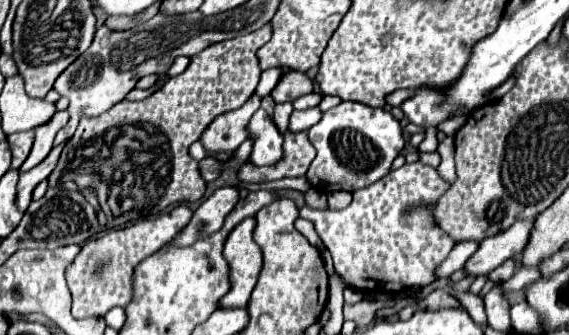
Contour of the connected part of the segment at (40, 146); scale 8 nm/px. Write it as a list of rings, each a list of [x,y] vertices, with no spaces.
[[[65,111],[56,112],[54,118],[48,122],[48,124],[40,124],[40,128],[34,128],[34,146],[32,146],[32,152],[30,156],[26,158],[26,164],[20,166],[20,172],[28,170],[28,168],[34,168],[36,164],[40,164],[46,154],[52,150],[52,142],[54,142],[54,136],[60,128],[64,127],[69,120],[69,114]]]

